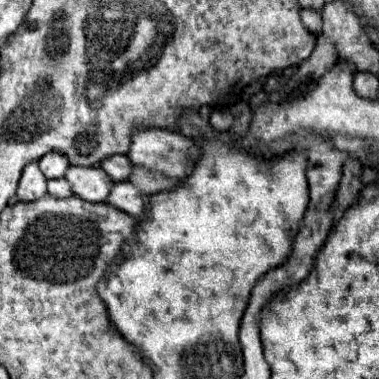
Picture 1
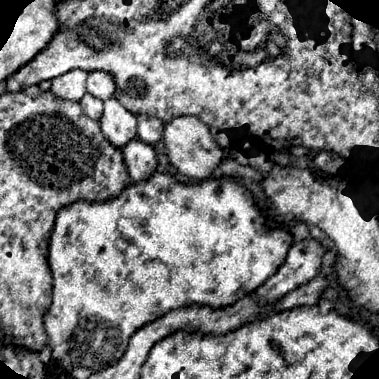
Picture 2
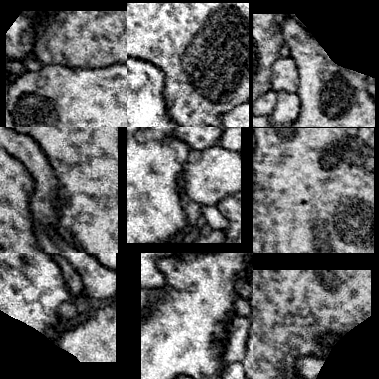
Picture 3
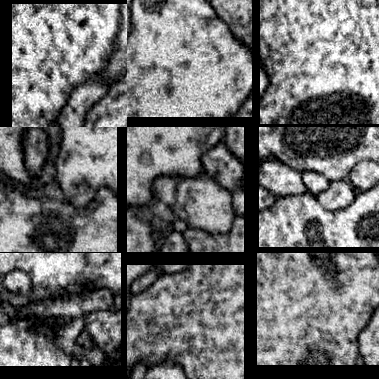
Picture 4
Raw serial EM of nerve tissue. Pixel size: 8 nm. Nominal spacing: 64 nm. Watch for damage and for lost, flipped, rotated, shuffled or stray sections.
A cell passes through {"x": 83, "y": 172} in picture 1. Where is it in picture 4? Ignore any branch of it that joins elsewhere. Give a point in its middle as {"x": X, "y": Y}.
{"x": 280, "y": 178}

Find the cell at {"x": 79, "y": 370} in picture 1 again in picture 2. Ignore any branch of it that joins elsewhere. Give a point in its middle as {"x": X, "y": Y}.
{"x": 26, "y": 157}

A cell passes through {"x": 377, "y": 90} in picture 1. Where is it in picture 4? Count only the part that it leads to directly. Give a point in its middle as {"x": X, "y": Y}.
{"x": 18, "y": 282}

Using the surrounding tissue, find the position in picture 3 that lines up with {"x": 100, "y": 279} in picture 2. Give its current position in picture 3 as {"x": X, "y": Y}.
{"x": 101, "y": 114}

